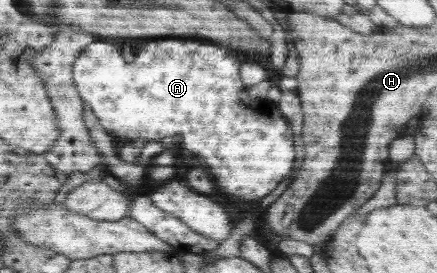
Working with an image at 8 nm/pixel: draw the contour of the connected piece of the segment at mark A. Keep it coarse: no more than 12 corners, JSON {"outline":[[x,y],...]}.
{"outline":[[97,38],[73,83],[120,138],[183,134],[225,196],[291,172],[276,104],[237,52],[199,38]]}

